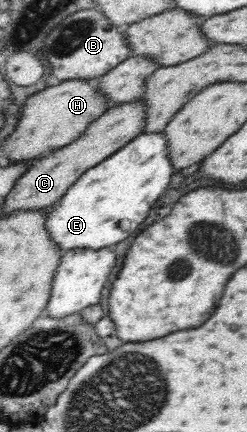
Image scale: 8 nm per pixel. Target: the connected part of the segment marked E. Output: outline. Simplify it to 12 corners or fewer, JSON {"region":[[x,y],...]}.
{"region":[[142,133],[52,206],[64,252],[136,232],[176,172]]}

